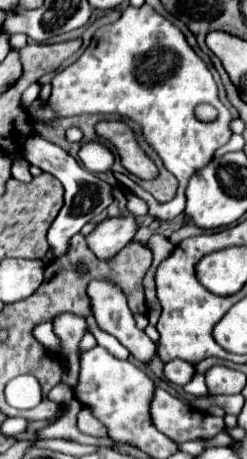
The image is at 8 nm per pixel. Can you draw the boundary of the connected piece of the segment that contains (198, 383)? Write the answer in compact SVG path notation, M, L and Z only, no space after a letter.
M196 373L191 382L184 387L184 391L188 394L199 397L207 395L208 391L205 383L205 376Z

